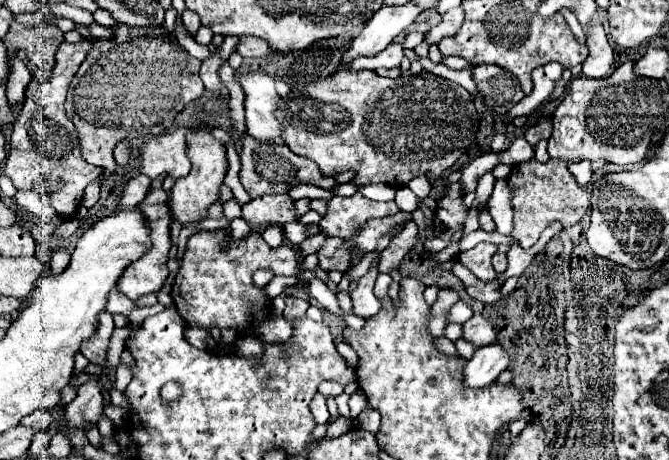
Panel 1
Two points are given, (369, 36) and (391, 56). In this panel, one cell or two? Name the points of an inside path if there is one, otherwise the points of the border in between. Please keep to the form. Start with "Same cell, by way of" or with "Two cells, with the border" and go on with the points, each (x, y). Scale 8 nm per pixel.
Two cells, with the border (350, 70), (350, 67), (357, 58), (374, 57), (374, 55), (389, 47), (390, 43), (393, 43)

